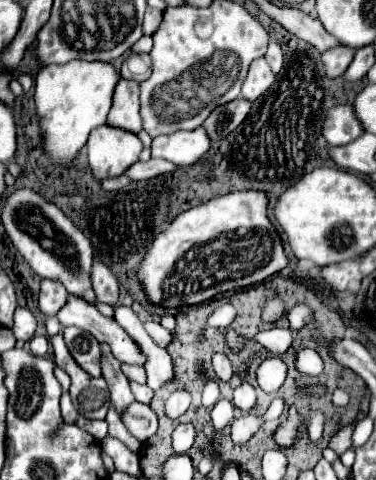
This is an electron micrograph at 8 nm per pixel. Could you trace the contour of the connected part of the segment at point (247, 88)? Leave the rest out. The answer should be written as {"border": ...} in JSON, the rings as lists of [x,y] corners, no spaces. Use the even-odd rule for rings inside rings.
{"border":[[[263,57],[253,61],[253,67],[249,67],[249,75],[245,77],[245,83],[241,87],[243,99],[255,101],[273,85],[273,81],[275,81],[275,75],[273,75],[271,67],[267,65],[267,61]]]}

